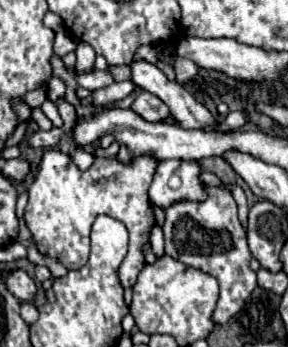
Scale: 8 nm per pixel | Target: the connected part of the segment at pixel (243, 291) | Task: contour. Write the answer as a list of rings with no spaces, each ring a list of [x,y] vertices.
[[[206,184],[206,194],[208,198],[202,202],[174,202],[168,206],[164,210],[166,222],[162,230],[166,238],[166,254],[216,276],[220,284],[220,298],[214,310],[214,322],[226,324],[236,312],[240,312],[256,288],[256,272],[248,266],[252,254],[246,242],[246,228],[238,220],[238,204],[230,190],[226,186]]]

